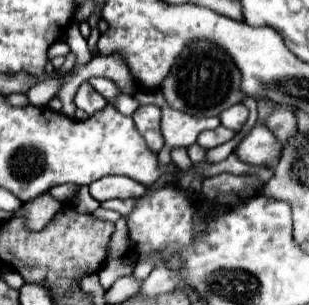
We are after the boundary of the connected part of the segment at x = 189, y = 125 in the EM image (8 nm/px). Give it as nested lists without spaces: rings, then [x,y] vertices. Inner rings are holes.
[[[165,106],[163,108],[163,120],[161,120],[161,134],[165,140],[165,146],[161,152],[169,154],[171,160],[171,150],[173,148],[187,148],[191,146],[197,136],[203,130],[211,130],[219,126],[219,118],[199,118],[199,116],[189,116],[185,112],[175,112],[173,108]]]

